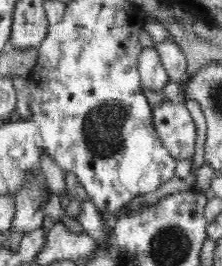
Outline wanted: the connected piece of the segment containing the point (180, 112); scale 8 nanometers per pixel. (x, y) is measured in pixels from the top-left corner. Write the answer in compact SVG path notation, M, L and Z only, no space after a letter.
M163 100L152 109L154 129L162 141L164 148L168 149L176 162L190 160L195 153L196 125L184 102Z

